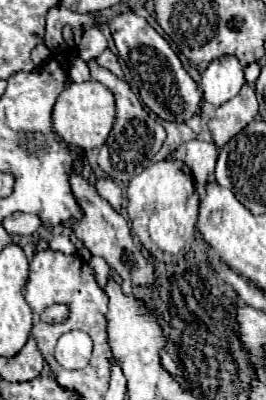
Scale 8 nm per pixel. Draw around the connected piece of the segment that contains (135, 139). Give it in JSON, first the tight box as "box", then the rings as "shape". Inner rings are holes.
{"box":[86,60,166,184],"shape":[[[88,60],[86,64],[90,68],[92,80],[102,82],[114,94],[114,98],[116,98],[116,122],[112,126],[110,136],[112,136],[112,140],[118,146],[108,146],[108,154],[98,154],[98,164],[106,172],[106,176],[110,176],[112,180],[116,180],[120,184],[126,184],[138,172],[144,170],[144,164],[148,166],[152,162],[152,158],[158,154],[158,150],[162,148],[162,144],[166,140],[166,130],[144,108],[144,104],[138,100],[138,96],[130,90],[130,84],[128,82],[124,82],[122,78],[118,78],[116,74],[112,74],[110,70],[102,68],[96,60]]]}

